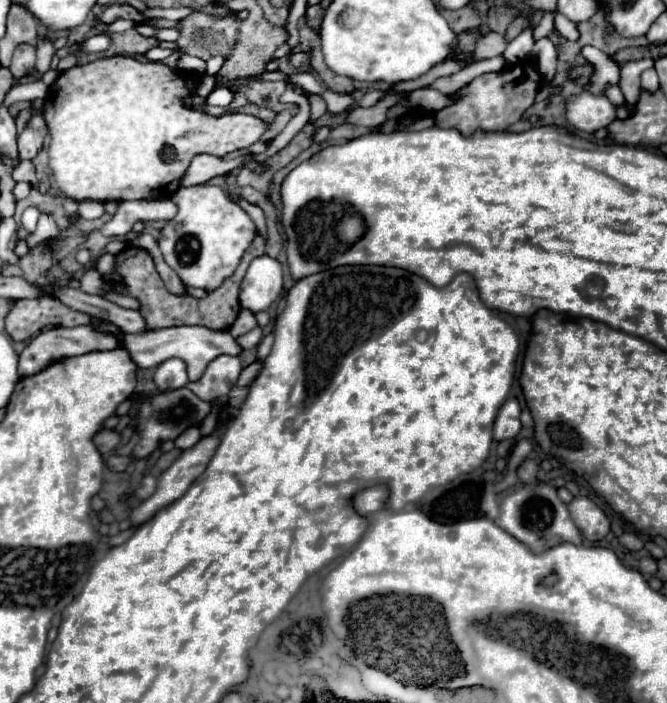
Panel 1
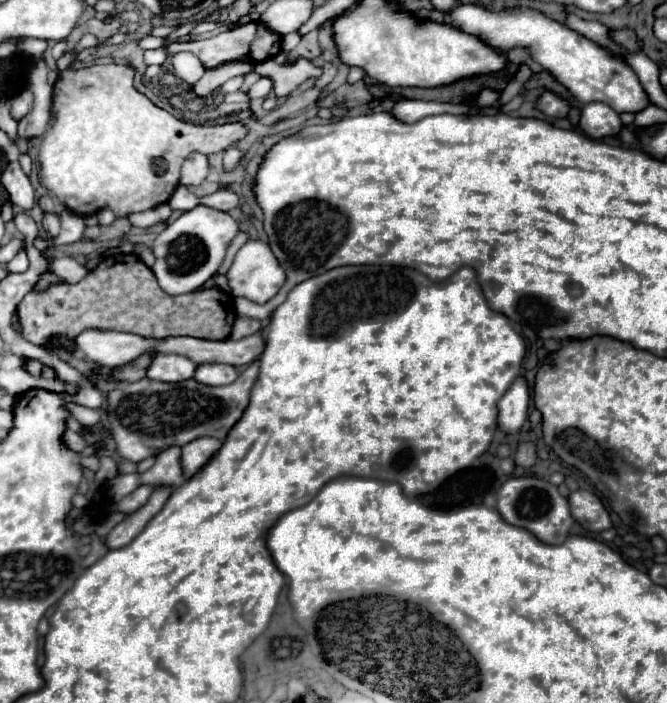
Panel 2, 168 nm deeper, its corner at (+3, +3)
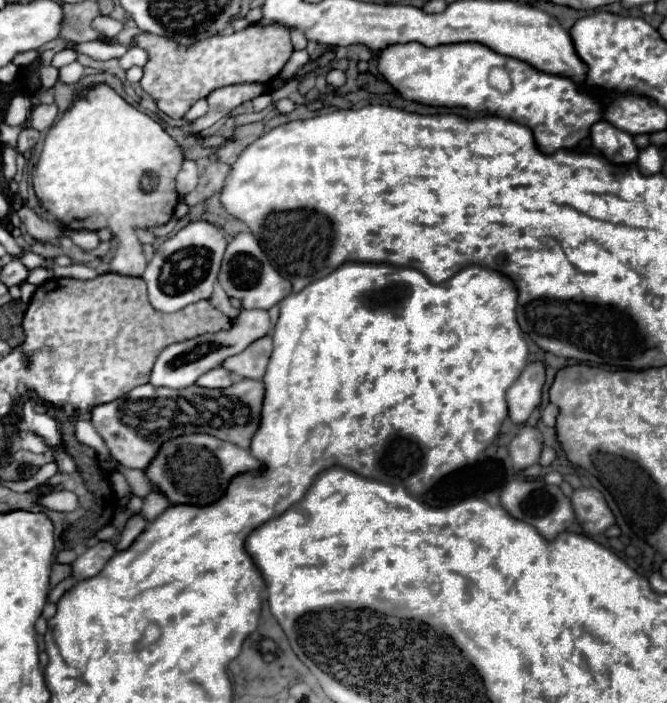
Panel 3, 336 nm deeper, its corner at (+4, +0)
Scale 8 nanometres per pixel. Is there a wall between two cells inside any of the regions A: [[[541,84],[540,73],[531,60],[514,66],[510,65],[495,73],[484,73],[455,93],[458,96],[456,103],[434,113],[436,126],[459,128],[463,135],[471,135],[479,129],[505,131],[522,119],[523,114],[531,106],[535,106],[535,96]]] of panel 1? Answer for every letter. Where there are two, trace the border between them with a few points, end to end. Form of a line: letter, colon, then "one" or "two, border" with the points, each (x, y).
A: one

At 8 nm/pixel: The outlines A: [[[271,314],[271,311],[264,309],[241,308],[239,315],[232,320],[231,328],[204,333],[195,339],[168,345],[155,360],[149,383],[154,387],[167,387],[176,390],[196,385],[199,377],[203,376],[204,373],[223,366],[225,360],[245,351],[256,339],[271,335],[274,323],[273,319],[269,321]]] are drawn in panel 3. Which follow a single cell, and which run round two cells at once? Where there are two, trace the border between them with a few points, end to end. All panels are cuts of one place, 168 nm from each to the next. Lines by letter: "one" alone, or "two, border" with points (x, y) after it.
A: one

